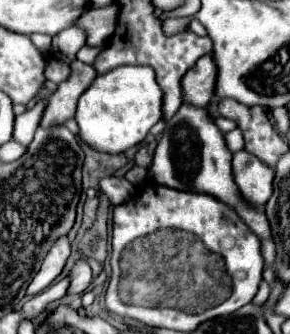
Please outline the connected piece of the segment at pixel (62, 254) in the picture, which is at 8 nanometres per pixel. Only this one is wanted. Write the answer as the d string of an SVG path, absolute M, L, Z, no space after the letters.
M61 238L53 244L49 254L45 256L45 260L41 264L41 270L37 272L37 276L31 280L31 284L27 288L27 294L35 296L35 294L43 292L61 274L67 258L69 258L69 240Z

